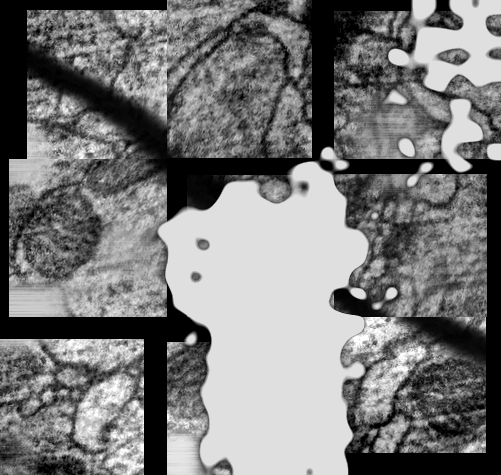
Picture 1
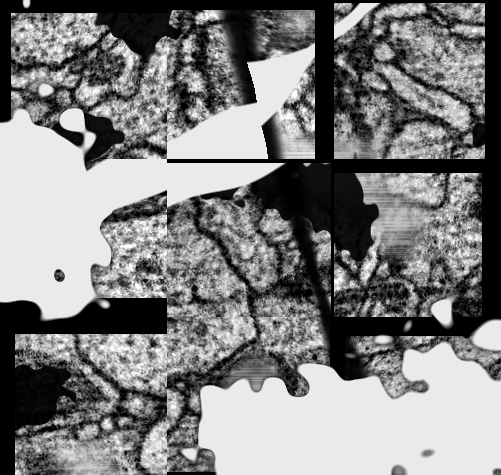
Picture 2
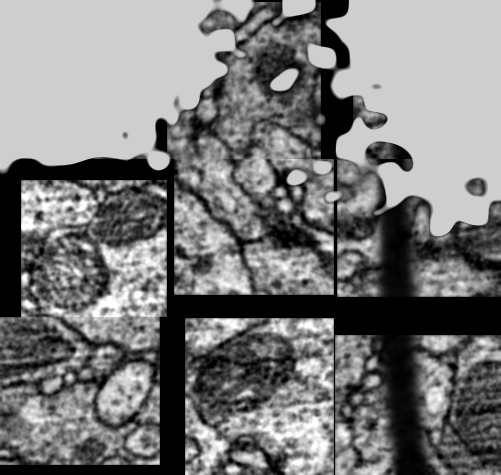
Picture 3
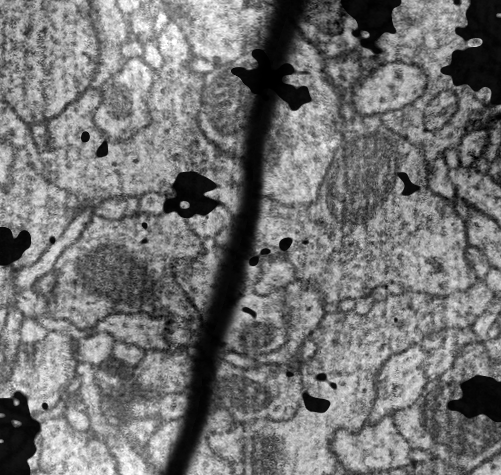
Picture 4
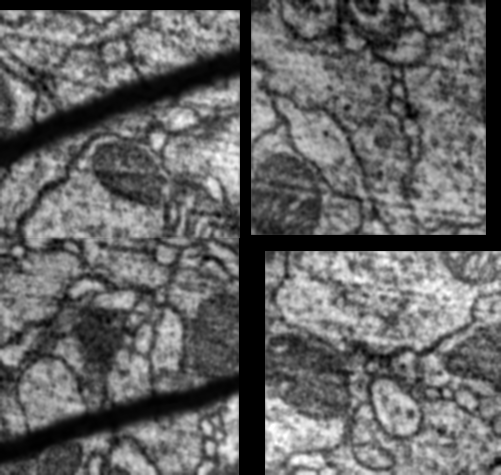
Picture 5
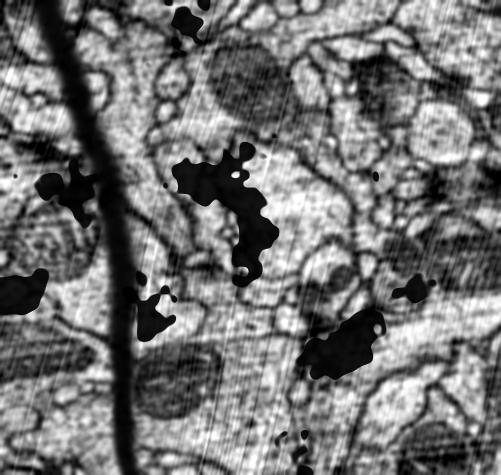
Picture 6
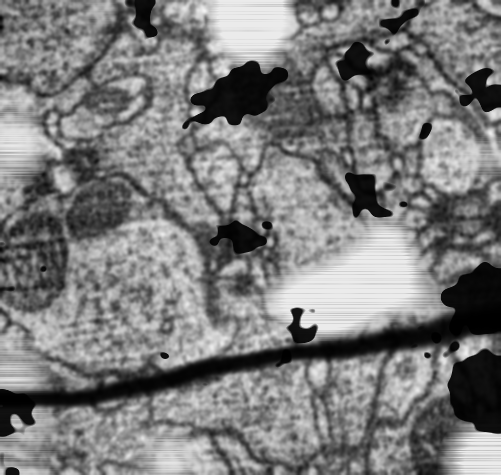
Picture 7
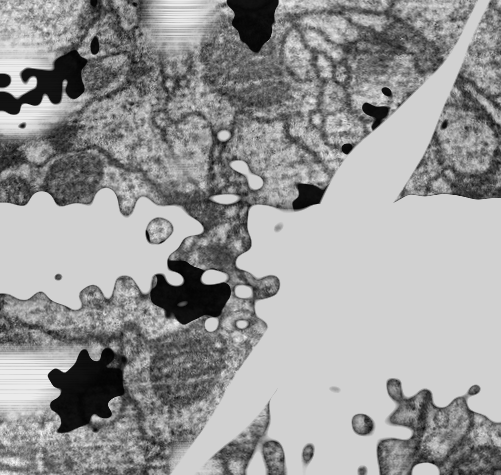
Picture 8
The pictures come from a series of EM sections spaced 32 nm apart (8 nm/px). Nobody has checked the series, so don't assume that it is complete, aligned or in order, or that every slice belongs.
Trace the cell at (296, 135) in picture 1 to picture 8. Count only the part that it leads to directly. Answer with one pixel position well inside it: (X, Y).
(298, 59)

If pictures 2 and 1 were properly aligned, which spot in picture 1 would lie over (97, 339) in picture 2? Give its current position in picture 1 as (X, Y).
(80, 291)

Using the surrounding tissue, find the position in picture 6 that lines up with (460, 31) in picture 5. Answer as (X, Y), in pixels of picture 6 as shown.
(240, 304)

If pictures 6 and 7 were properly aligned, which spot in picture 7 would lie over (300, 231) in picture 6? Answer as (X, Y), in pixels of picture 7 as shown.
(322, 249)

